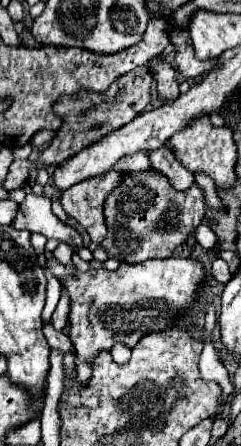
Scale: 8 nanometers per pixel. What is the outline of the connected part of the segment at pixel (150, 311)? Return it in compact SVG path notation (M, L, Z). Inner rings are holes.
M167 258L167 260L149 260L143 264L121 264L119 270L109 272L109 270L95 270L95 272L79 272L71 276L59 260L49 260L47 268L59 276L69 290L71 296L71 312L69 312L69 324L71 324L71 340L77 348L77 382L81 386L87 386L91 380L91 364L95 362L93 358L103 352L111 350L117 342L127 338L127 346L133 348L145 334L149 332L161 332L167 330L169 326L175 326L175 320L183 316L185 310L191 308L195 294L205 278L205 270L199 262L189 260L189 258Z

